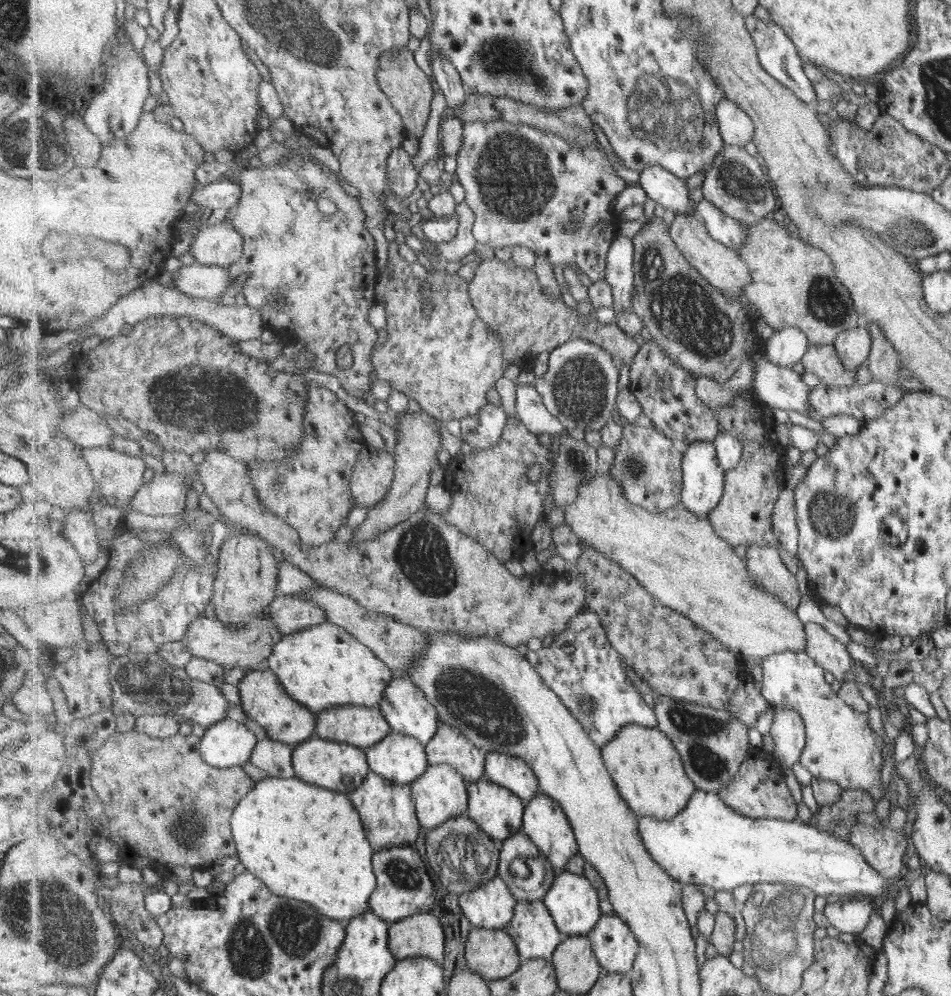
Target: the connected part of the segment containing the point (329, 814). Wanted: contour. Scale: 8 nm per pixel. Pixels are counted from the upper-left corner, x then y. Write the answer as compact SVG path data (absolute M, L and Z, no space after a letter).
M267 776L265 779L257 782L254 789L244 796L242 802L236 806L236 811L232 817L232 834L236 841L237 857L240 863L246 868L246 871L255 874L261 881L265 880L265 884L269 884L269 888L273 888L273 892L277 895L289 896L289 898L297 898L297 900L303 900L303 902L309 902L315 908L319 908L321 914L325 914L325 916L342 923L346 924L355 916L369 912L369 910L372 910L369 899L372 898L377 888L375 870L373 870L373 852L376 852L376 850L369 844L370 841L367 840L368 834L365 831L364 822L361 822L361 816L359 816L357 808L351 804L349 798L350 795L347 793L309 784L297 776L293 778Z

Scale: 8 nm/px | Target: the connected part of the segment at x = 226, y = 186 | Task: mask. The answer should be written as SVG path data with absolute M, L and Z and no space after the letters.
M221 180L207 185L197 182L193 195L191 195L191 201L206 212L212 211L214 208L228 210L239 205L242 194L243 188L235 182Z

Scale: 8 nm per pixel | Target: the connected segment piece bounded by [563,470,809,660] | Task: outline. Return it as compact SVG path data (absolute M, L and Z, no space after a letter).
M610 470L583 482L577 488L577 501L567 504L563 511L565 522L571 526L572 533L580 541L587 541L606 557L633 573L663 605L668 605L696 621L733 652L740 656L760 657L762 660L780 652L807 651L809 641L805 631L806 624L799 620L796 610L788 608L784 600L771 595L755 581L753 573L747 569L745 559L737 556L735 547L717 534L705 515L699 516L689 511L680 502L673 506L671 513L655 513L633 504L625 496L621 482L615 480Z

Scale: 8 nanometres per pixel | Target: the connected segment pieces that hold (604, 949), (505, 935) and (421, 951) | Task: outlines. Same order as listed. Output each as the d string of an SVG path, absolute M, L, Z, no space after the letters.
M603 914L587 936L606 973L629 973L633 970L640 942L619 915Z
M471 927L469 933L465 948L467 966L486 980L507 978L522 965L518 945L506 928Z
M417 913L390 924L388 946L399 960L429 957L440 965L445 962L447 936L437 913Z

